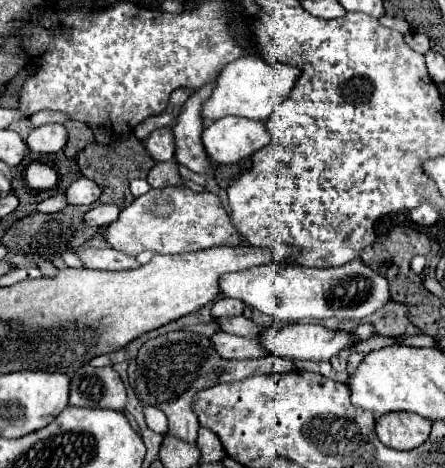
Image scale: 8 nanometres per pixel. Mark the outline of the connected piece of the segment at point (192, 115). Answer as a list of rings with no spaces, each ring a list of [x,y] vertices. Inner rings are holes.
[[[216,82],[206,84],[194,92],[180,108],[180,114],[172,124],[172,134],[176,140],[174,158],[192,172],[202,172],[208,164],[208,156],[202,148],[202,104],[210,98],[214,84]]]

